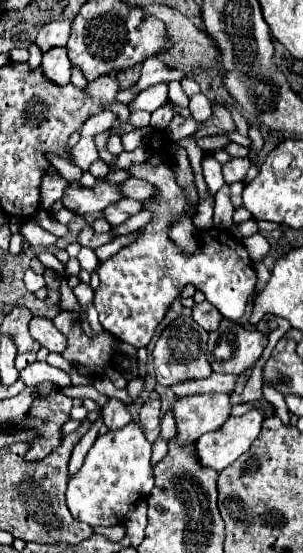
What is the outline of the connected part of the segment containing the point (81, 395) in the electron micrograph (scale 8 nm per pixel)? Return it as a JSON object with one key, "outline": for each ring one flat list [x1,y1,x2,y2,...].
{"outline":[[93,385,62,387,59,391,70,398,78,398,80,400,90,398,95,401,97,405,103,405,103,403,107,401,107,397,105,397,105,395,101,395,101,393,99,393]]}

